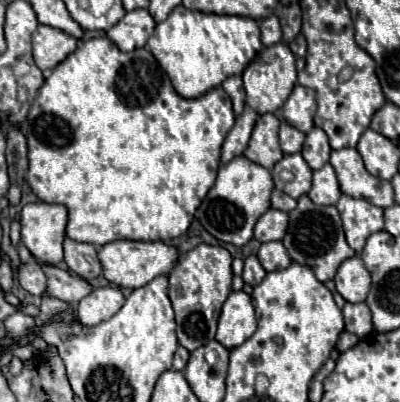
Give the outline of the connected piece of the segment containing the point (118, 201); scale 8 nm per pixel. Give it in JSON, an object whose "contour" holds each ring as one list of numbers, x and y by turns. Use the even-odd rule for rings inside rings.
{"contour":[[94,37,82,43,74,53,70,53,60,65,56,65,50,73,50,77,44,81,44,85,38,91,38,97,28,113,28,127,26,127,26,139,28,147,28,165,25,180,32,187,32,191,38,195,38,199,48,203,62,203,68,209,68,227,66,235,74,241,92,243,96,247,106,245,116,239,132,239,132,241,170,241,174,237,180,237,192,223,196,209,200,207,202,199,210,191,210,187,216,181,216,173,220,167,220,149,224,143,224,137,234,127,234,111,232,101,226,95,222,87,216,87,208,91,202,97,196,99,184,99,180,97,168,75,160,69,158,61,152,53,146,49,134,49,130,53,122,53,108,37]]}

